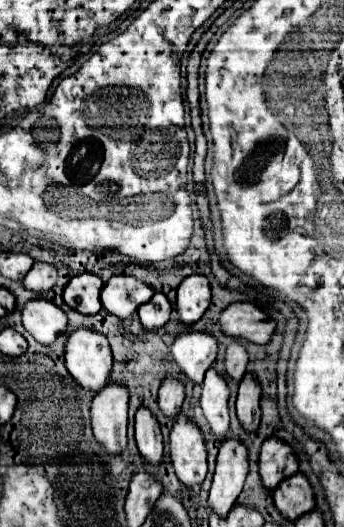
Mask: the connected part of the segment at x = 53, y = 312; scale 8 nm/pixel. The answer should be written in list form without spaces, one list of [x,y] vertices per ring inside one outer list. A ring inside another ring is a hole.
[[[30,300],[22,310],[24,328],[36,342],[50,346],[68,328],[66,314],[48,300]]]

